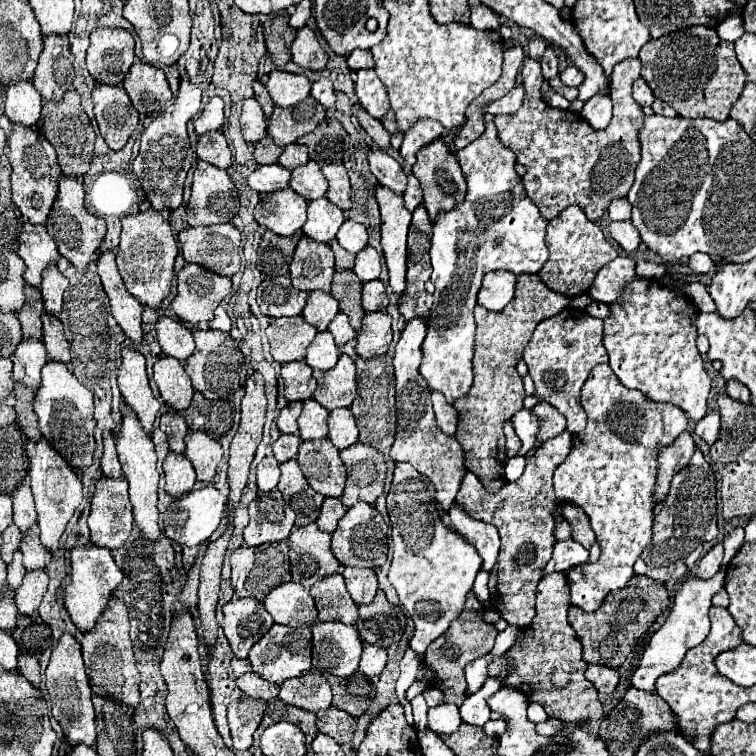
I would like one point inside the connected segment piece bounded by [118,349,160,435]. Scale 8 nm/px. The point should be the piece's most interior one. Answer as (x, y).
(132, 380)

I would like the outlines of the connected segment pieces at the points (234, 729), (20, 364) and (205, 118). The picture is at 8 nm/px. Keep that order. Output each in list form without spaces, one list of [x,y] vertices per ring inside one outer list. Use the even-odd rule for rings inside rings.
[[[242,697],[240,701],[234,701],[228,707],[228,725],[234,749],[246,751],[250,747],[250,743],[254,741],[252,735],[258,729],[264,711],[266,711],[266,701],[252,697]]]
[[[24,339],[14,353],[14,381],[26,385],[32,391],[38,391],[42,383],[42,367],[48,363],[46,347],[38,339]]]
[[[212,97],[200,117],[194,121],[196,135],[204,135],[210,131],[218,131],[224,125],[224,101],[220,97]]]

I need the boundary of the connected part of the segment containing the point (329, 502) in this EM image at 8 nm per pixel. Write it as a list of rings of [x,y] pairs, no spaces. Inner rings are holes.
[[[326,497],[324,503],[322,503],[322,509],[320,509],[320,517],[316,521],[316,525],[326,531],[326,533],[334,533],[336,531],[336,525],[338,521],[342,519],[342,515],[348,511],[348,507],[340,501],[340,499],[334,499],[334,497]]]

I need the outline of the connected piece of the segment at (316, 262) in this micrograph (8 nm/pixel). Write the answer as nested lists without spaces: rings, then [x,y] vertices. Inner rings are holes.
[[[302,237],[296,245],[294,259],[290,263],[290,279],[296,289],[302,291],[330,291],[332,277],[336,273],[334,253],[330,245],[318,243],[310,237]]]

